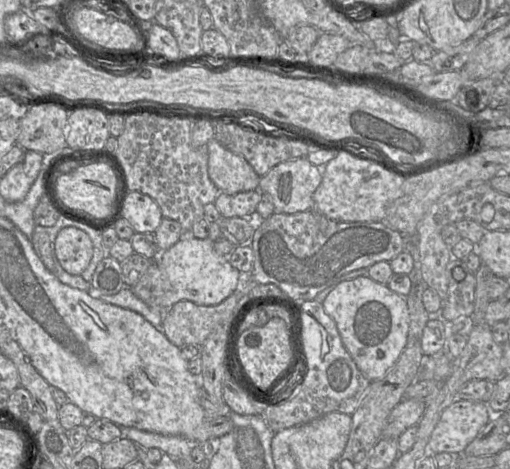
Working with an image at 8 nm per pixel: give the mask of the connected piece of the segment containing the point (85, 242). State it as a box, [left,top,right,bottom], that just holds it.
[55,228,93,275]

